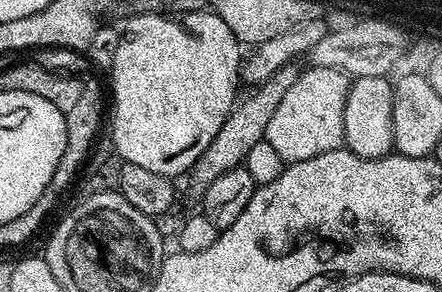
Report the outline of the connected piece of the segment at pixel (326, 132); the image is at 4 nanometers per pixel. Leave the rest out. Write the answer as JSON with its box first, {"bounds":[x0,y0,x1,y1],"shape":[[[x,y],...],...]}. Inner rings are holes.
{"bounds":[266,68,350,163],"shape":[[[308,68],[301,73],[274,114],[270,117],[266,140],[274,144],[284,163],[310,160],[322,152],[344,146],[344,109],[350,78],[343,70]]]}

